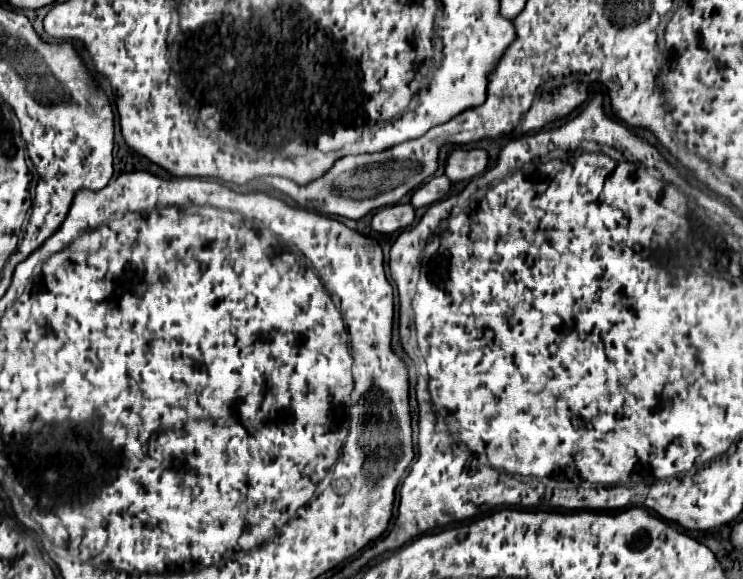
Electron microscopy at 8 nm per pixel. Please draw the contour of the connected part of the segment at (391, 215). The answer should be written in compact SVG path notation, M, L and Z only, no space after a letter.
M394 204L394 206L386 206L380 208L374 216L372 216L372 230L380 232L380 234L392 234L396 230L402 230L406 226L410 226L414 220L414 208L410 204Z

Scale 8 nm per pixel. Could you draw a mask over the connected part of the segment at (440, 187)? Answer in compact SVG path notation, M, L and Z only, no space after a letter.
M434 176L434 178L430 178L426 184L422 184L420 188L416 188L416 190L412 192L410 204L412 204L414 208L430 206L430 204L442 200L448 190L450 190L450 180L448 180L446 176Z

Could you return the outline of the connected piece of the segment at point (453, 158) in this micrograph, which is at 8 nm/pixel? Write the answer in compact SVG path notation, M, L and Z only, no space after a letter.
M472 148L472 150L450 150L444 172L452 182L470 180L486 170L488 154L484 150Z

